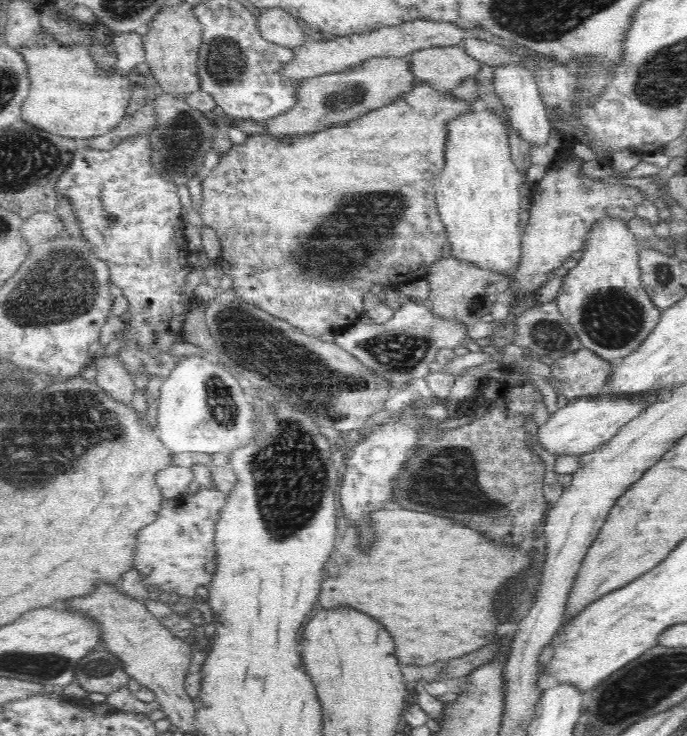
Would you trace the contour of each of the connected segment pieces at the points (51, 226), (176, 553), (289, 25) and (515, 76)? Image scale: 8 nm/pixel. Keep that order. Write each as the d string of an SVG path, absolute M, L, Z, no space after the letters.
M57 210L34 213L28 220L24 219L23 224L22 237L32 242L30 246L55 239L64 230L64 222L58 217Z
M200 488L197 493L179 495L177 498L168 499L162 504L162 510L158 512L158 518L141 528L136 536L136 552L134 552L134 568L143 576L144 585L149 583L155 586L160 593L174 592L181 597L197 598L199 592L205 589L212 580L212 574L208 573L204 566L209 560L216 557L216 545L214 545L214 526L220 518L222 506L228 502L228 494L221 490Z
M280 7L262 9L257 17L257 25L266 40L292 50L305 39L296 17Z
M514 63L500 65L493 67L493 69L495 91L505 106L505 113L508 115L515 132L530 146L546 145L550 137L551 122L548 121L546 108L540 99L538 85L534 81L534 73L528 71L528 67Z

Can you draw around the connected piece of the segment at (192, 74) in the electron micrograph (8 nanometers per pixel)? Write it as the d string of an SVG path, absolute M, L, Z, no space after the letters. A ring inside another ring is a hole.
M186 2L163 7L148 24L148 32L142 37L145 63L158 84L161 93L173 94L178 98L201 89L198 77L198 54L203 39L203 26L193 13L194 7Z

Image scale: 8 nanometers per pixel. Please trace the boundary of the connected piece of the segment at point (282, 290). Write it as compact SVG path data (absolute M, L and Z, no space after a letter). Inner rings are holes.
M416 82L401 97L350 120L350 124L345 123L330 129L319 130L312 135L295 137L290 141L286 139L278 141L278 139L264 134L248 137L244 144L233 144L226 154L220 156L218 166L210 170L208 178L202 177L202 203L196 214L201 216L204 225L210 226L216 232L222 248L218 263L222 266L223 274L228 274L233 280L232 289L236 291L234 296L242 297L244 301L260 306L268 314L290 322L292 326L300 328L308 336L317 339L320 339L323 334L337 334L351 327L364 312L362 298L364 298L365 292L370 291L371 286L380 284L393 288L393 281L387 281L385 276L386 272L390 276L396 272L392 268L394 264L392 262L388 264L382 260L384 260L384 254L388 254L392 250L394 236L398 236L398 228L396 228L398 218L404 214L406 208L418 208L418 212L420 212L422 204L418 204L418 202L426 202L426 200L418 200L422 196L422 192L426 194L426 190L422 190L422 188L428 188L430 180L434 180L444 168L444 146L446 146L449 136L446 124L462 114L468 114L477 106L479 106L478 100L470 103L470 101L448 95L446 91L438 91L430 83Z

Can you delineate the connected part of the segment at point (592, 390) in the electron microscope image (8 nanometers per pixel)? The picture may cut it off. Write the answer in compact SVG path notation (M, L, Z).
M586 348L551 364L551 375L560 382L561 394L569 401L604 395L612 371L609 361Z

